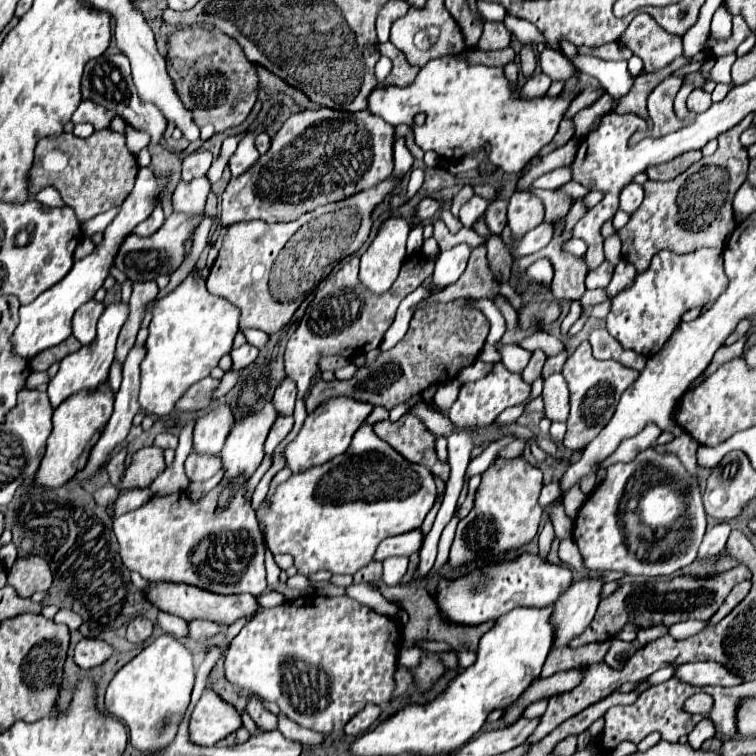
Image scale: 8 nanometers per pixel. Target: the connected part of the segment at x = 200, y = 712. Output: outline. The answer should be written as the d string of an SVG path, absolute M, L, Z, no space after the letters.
M204 692L190 714L190 742L198 746L214 746L240 726L240 714L234 706L222 702L214 692Z

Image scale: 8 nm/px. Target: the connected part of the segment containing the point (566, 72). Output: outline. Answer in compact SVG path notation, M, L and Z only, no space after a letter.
M546 48L540 54L540 66L542 66L542 70L552 80L564 80L564 82L568 82L574 76L574 72L576 72L576 68L570 64L568 58L562 58L560 52L550 50L550 48Z

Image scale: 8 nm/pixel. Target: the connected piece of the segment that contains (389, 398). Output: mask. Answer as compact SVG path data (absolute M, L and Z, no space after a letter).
M464 298L448 304L428 304L416 310L410 330L394 348L382 350L370 366L358 368L350 380L318 380L310 388L306 410L312 412L318 404L334 396L350 396L372 406L384 406L386 410L392 410L394 406L424 392L428 386L442 384L456 376L462 368L474 364L486 342L488 328L490 324L486 316L476 306L470 306Z

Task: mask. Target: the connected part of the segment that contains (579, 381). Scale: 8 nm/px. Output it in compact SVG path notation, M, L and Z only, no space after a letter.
M582 342L564 362L562 376L566 378L570 390L570 416L566 420L568 430L564 436L564 446L570 450L580 450L608 424L616 410L616 402L620 400L622 392L638 378L638 372L614 360L596 360L590 352L590 344Z

